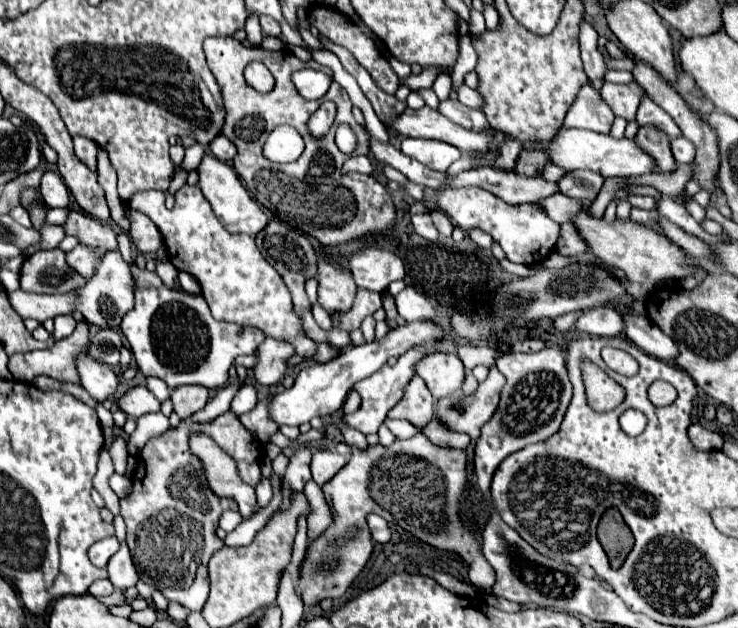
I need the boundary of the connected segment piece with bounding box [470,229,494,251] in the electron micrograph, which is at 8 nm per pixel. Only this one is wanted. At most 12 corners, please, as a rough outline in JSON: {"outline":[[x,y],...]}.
{"outline":[[474,229],[470,237],[482,247],[492,249],[494,239]]}

